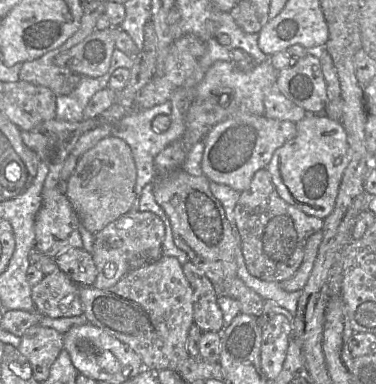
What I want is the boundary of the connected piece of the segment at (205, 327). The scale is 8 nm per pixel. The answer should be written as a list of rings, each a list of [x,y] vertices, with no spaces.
[[[190,261],[182,265],[182,270],[193,290],[194,323],[203,332],[222,332],[223,314],[217,304],[217,294],[212,282]]]

